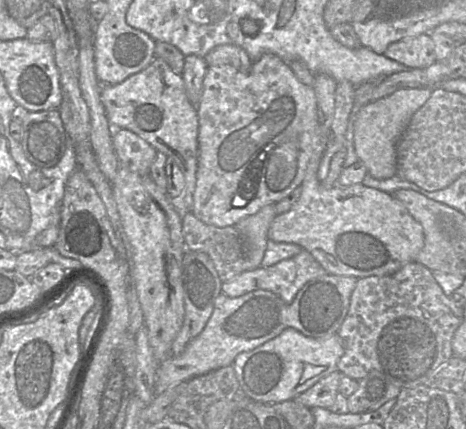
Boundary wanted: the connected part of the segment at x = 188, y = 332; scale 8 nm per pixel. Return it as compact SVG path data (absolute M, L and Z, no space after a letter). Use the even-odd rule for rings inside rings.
M185 246L181 261L181 283L185 315L183 325L171 347L171 355L175 357L183 353L190 341L194 339L206 325L214 310L215 300L222 292L223 281L220 279L214 263L208 254L187 249Z

